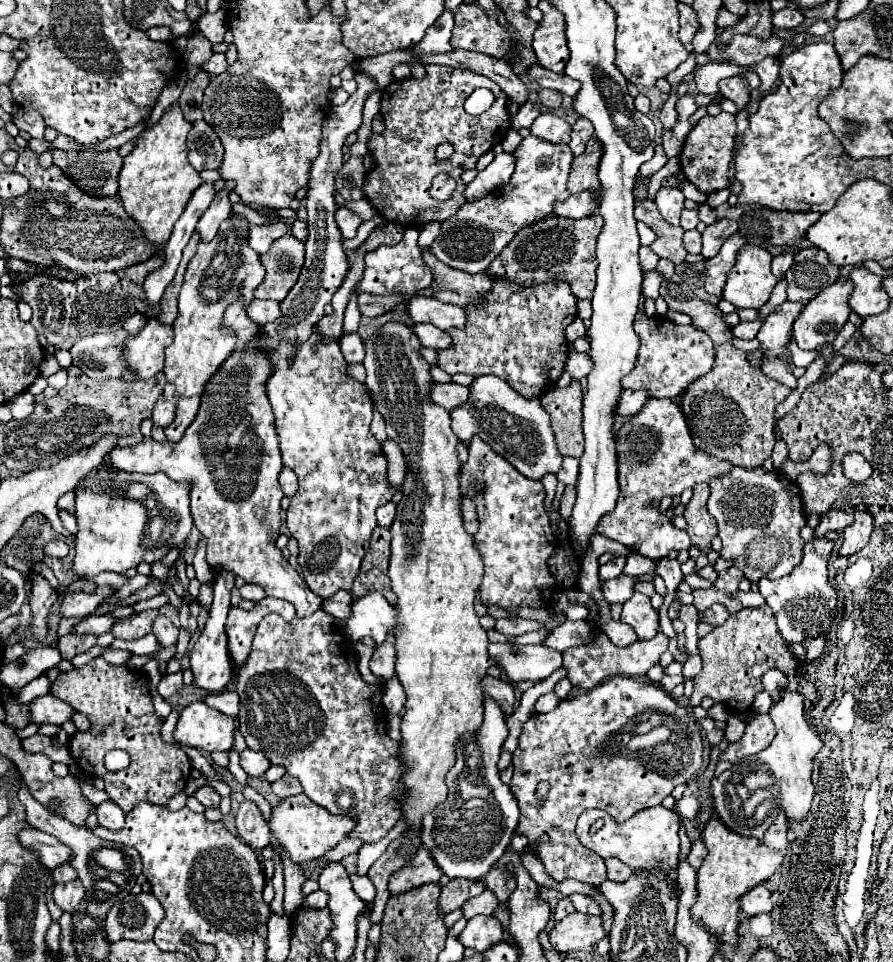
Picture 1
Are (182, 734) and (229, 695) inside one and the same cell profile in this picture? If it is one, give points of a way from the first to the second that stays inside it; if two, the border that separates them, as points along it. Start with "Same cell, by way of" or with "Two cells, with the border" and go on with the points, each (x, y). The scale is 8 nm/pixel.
Two cells, with the border (204, 701), (209, 707), (217, 709), (217, 711), (221, 711), (221, 713), (224, 713), (229, 717), (236, 718)

